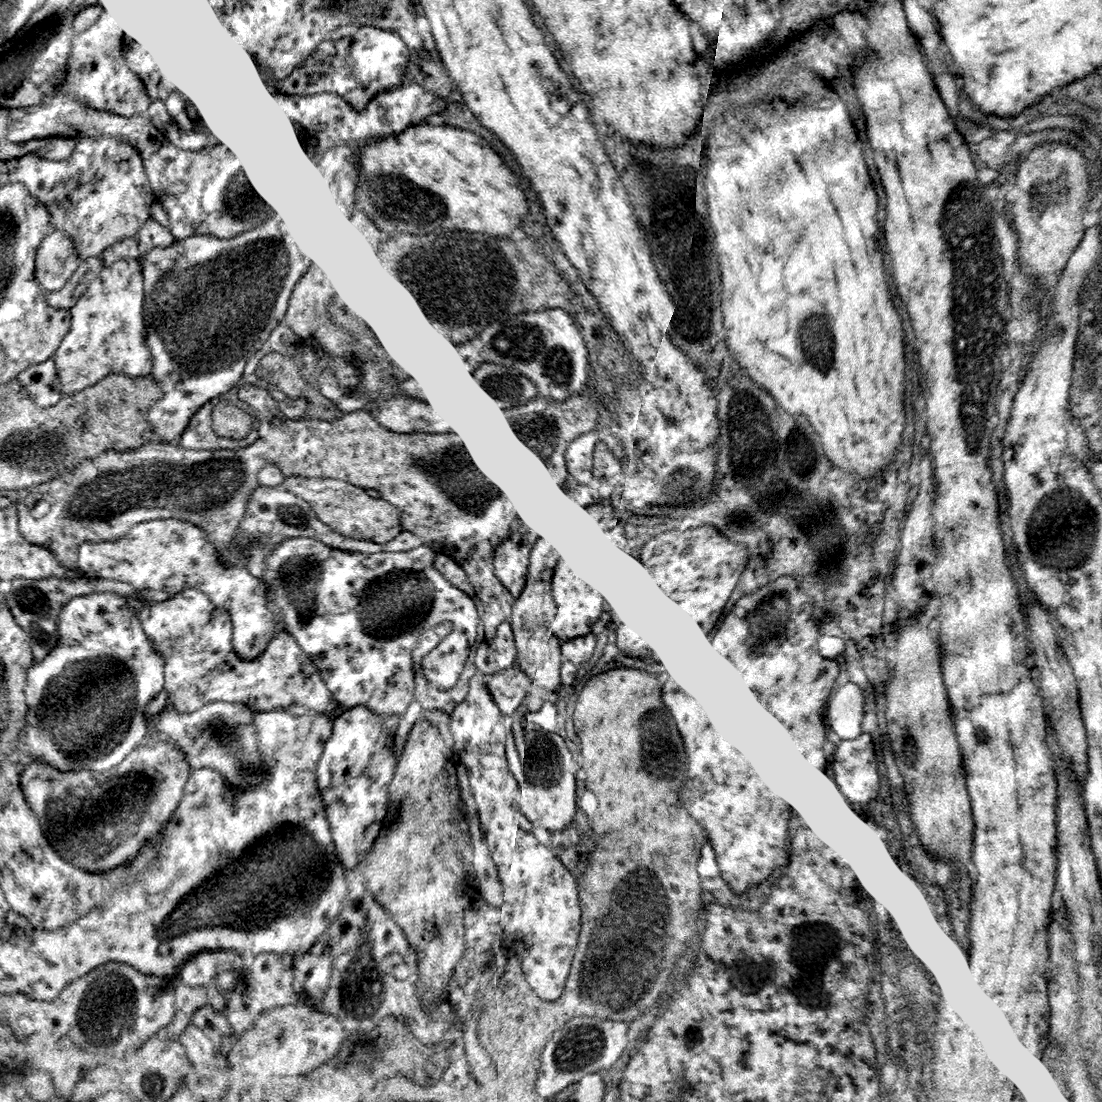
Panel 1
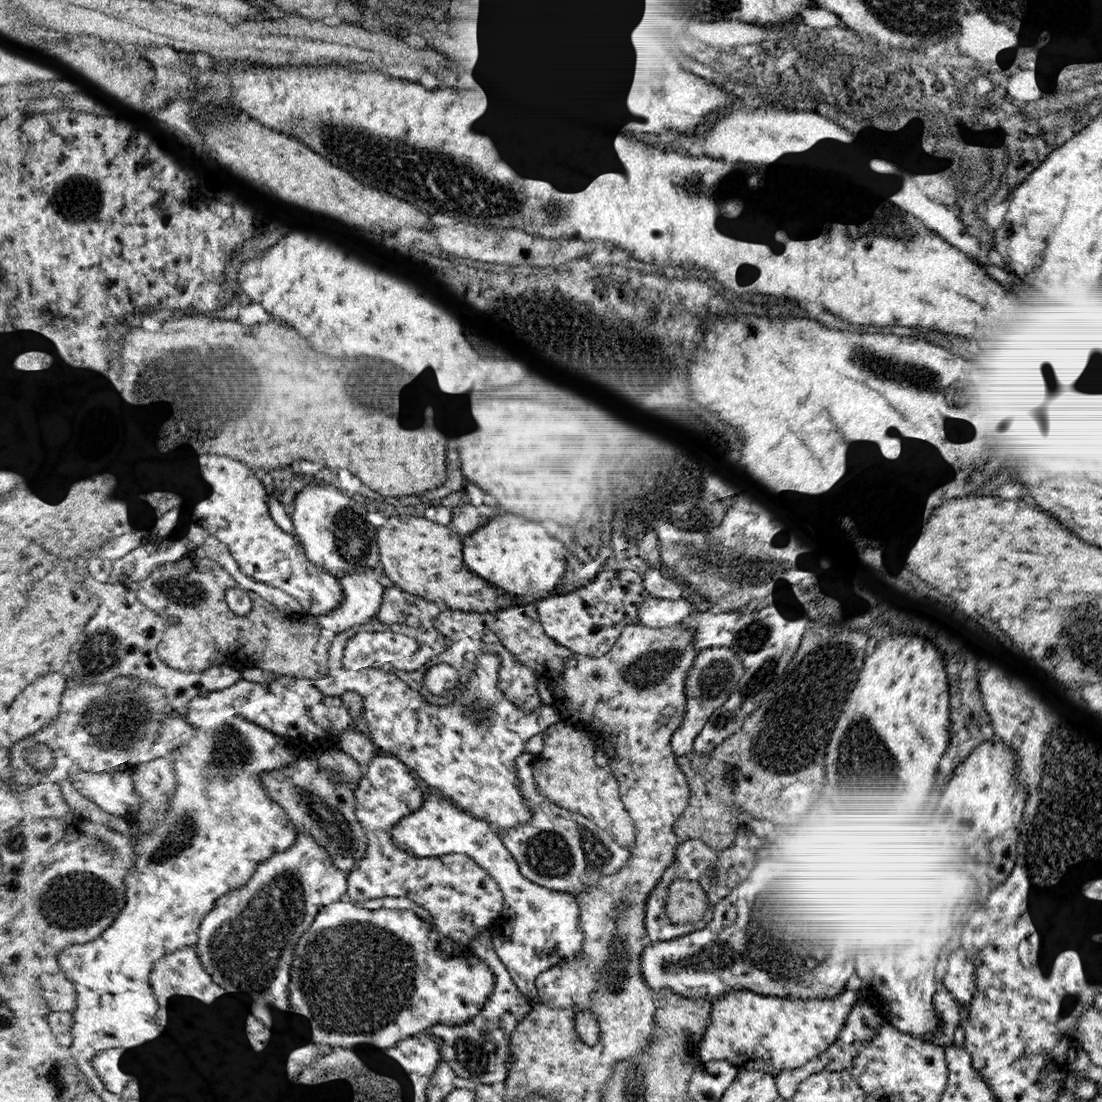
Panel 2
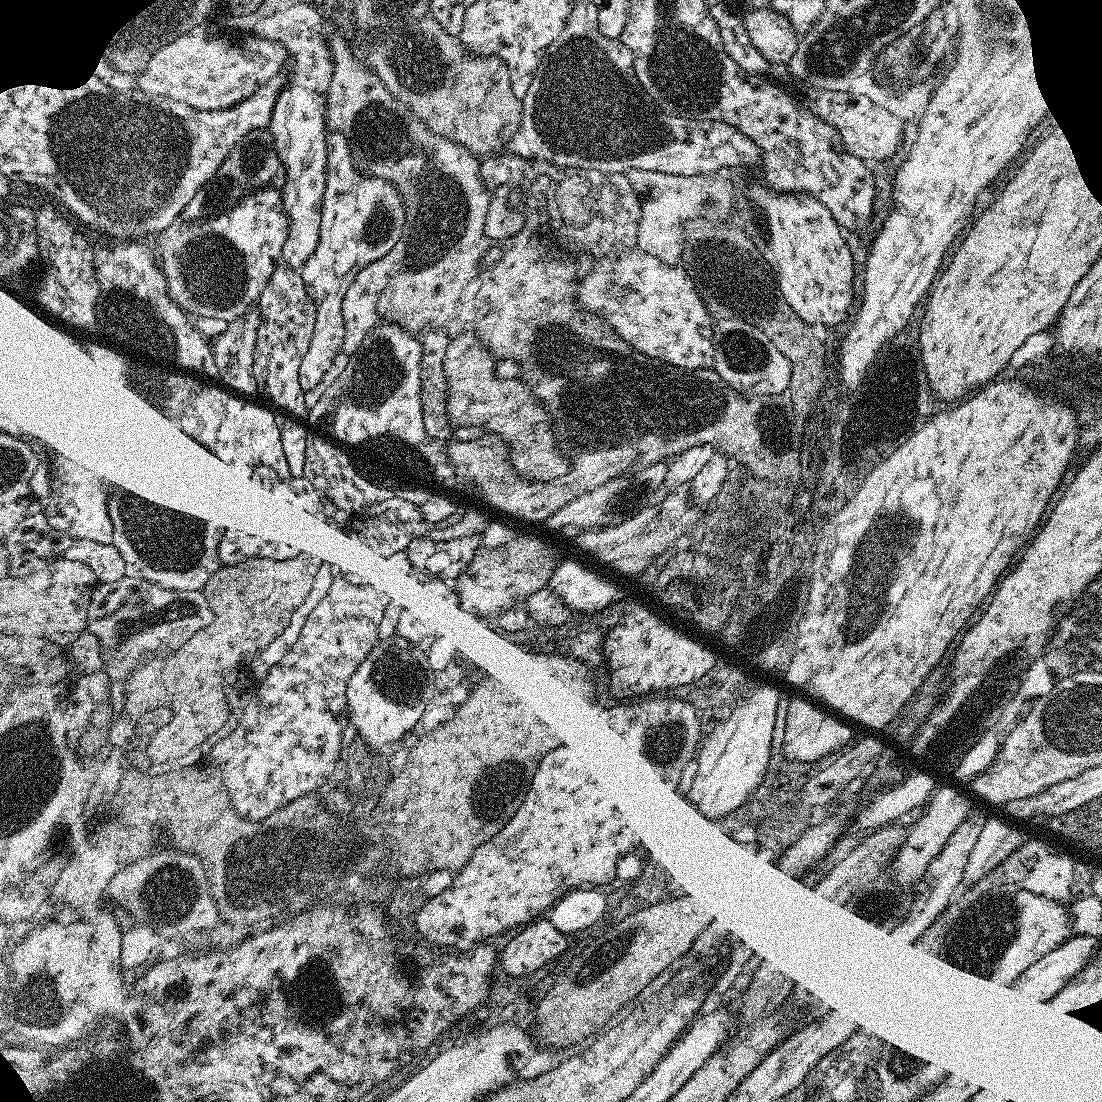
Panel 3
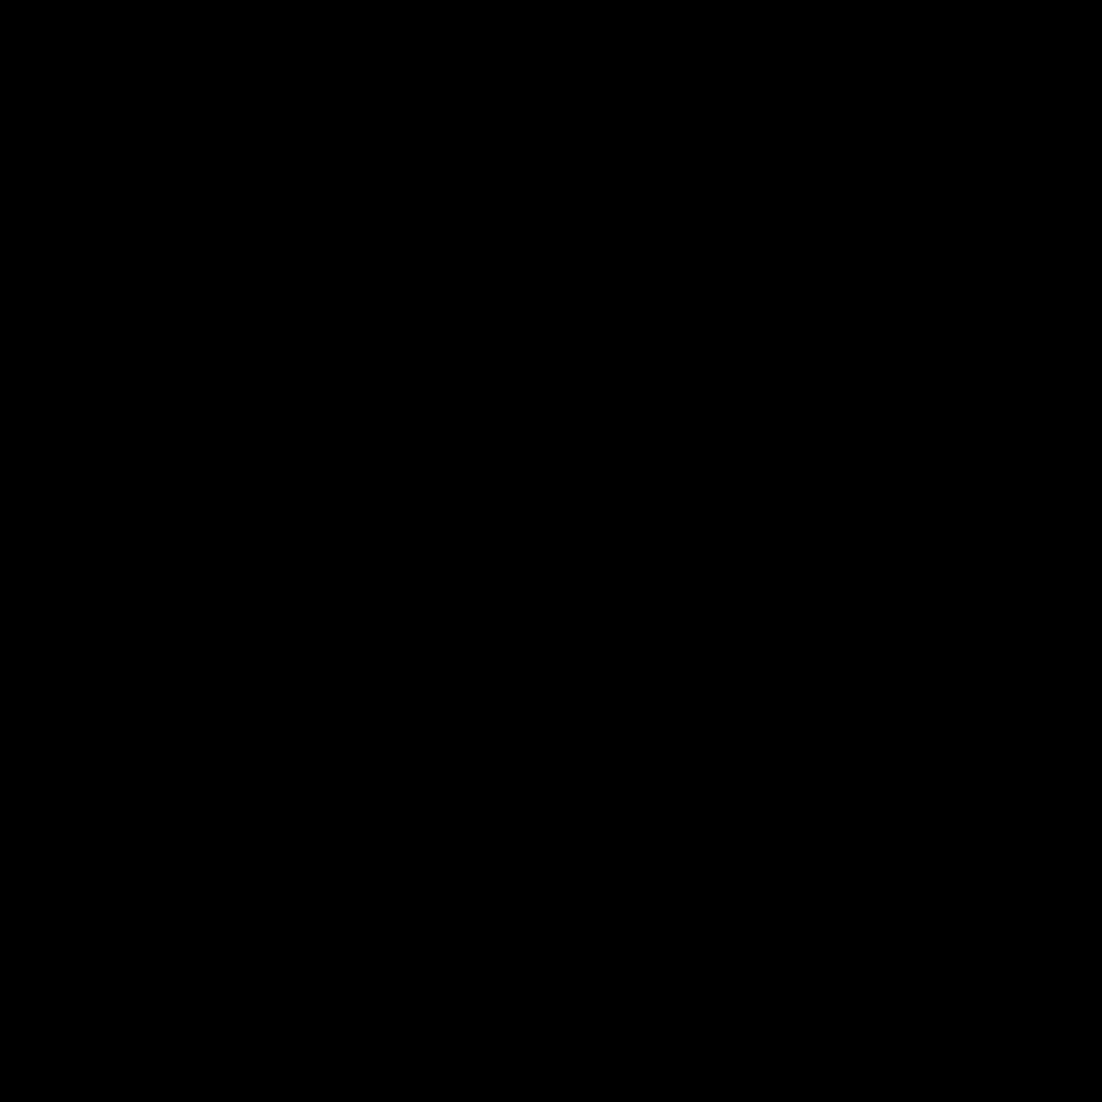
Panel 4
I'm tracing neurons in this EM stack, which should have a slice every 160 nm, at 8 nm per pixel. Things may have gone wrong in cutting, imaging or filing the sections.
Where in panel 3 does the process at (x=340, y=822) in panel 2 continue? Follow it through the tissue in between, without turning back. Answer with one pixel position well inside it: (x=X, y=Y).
(x=233, y=354)

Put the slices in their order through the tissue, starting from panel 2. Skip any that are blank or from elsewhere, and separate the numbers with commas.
2, 1, 3

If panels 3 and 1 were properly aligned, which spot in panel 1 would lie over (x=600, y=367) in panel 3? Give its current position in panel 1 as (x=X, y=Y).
(x=422, y=455)

